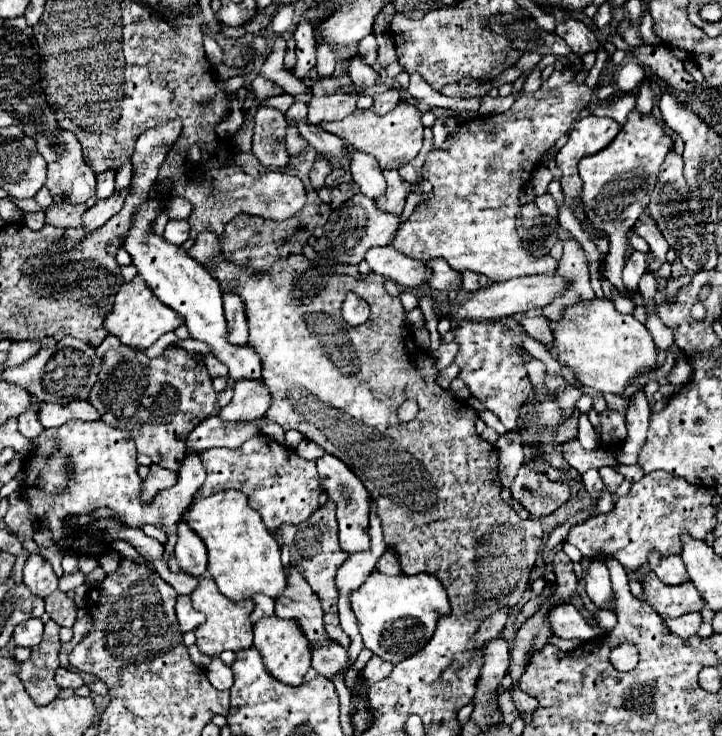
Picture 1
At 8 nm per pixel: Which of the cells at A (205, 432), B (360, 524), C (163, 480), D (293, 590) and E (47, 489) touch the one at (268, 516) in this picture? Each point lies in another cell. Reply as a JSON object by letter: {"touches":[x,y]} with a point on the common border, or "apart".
{"A":{"touches":[230,447]},"B":{"touches":[318,475]},"C":"apart","D":"apart","E":{"touches":[205,476]}}

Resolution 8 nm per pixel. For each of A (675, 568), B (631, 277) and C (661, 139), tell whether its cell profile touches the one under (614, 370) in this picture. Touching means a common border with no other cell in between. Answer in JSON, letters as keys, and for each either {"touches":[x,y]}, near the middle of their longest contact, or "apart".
{"A":"apart","B":"apart","C":{"touches":[638,320]}}

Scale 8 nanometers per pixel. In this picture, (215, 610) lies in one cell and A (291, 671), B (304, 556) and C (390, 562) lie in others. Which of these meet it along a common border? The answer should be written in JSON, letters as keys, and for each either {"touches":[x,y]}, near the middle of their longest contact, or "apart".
{"A":{"touches":[252,634]},"B":"apart","C":"apart"}

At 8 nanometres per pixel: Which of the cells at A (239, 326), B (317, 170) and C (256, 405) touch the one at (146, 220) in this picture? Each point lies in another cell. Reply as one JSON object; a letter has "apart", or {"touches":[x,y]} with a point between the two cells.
{"A":{"touches":[226,325]},"B":"apart","C":{"touches":[247,378]}}

